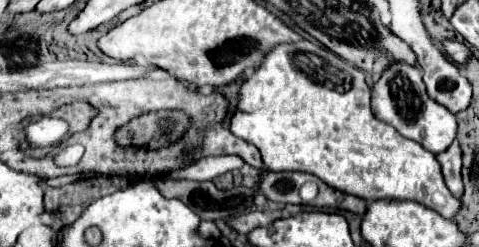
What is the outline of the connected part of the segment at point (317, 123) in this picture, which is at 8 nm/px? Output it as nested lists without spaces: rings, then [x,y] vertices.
[[[301,41],[275,47],[263,61],[263,67],[255,69],[241,85],[239,109],[231,119],[231,133],[255,145],[261,151],[263,163],[271,171],[303,171],[317,175],[329,187],[347,195],[361,197],[365,201],[377,199],[409,199],[437,211],[439,215],[453,219],[461,209],[457,199],[445,185],[441,165],[435,153],[399,135],[391,125],[379,121],[369,105],[371,89],[365,81],[365,73],[355,69],[345,59],[339,59],[333,51],[327,51],[319,41]]]

